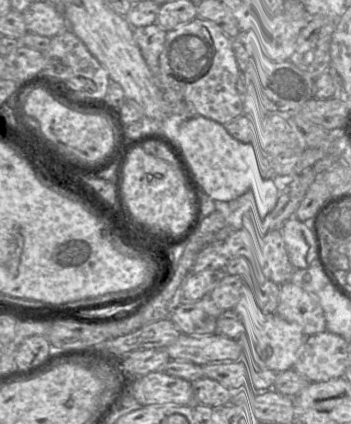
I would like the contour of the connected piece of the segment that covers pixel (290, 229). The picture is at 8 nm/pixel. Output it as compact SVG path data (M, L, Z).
M296 217L287 220L280 228L291 264L307 268L322 258L318 224L302 222Z

